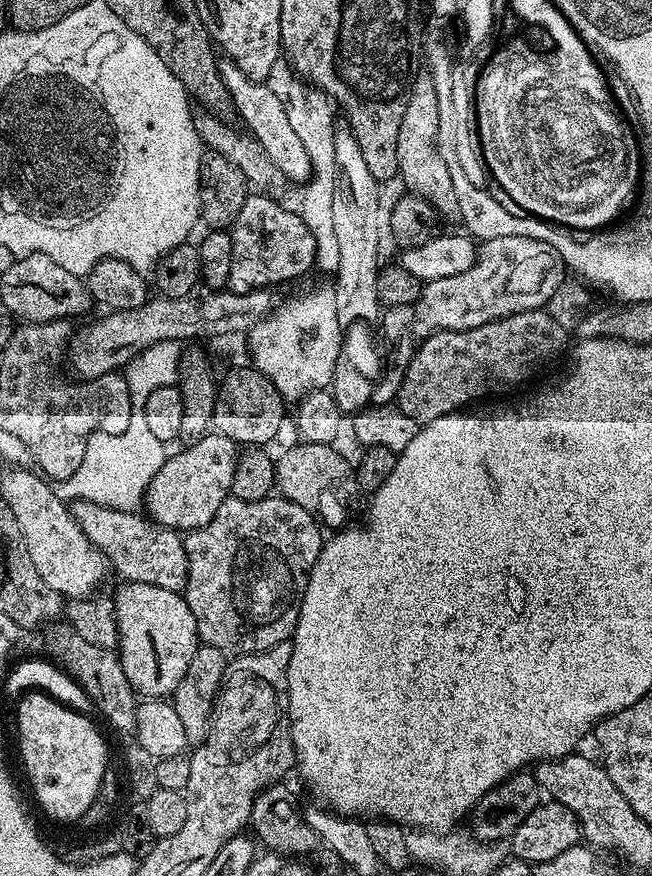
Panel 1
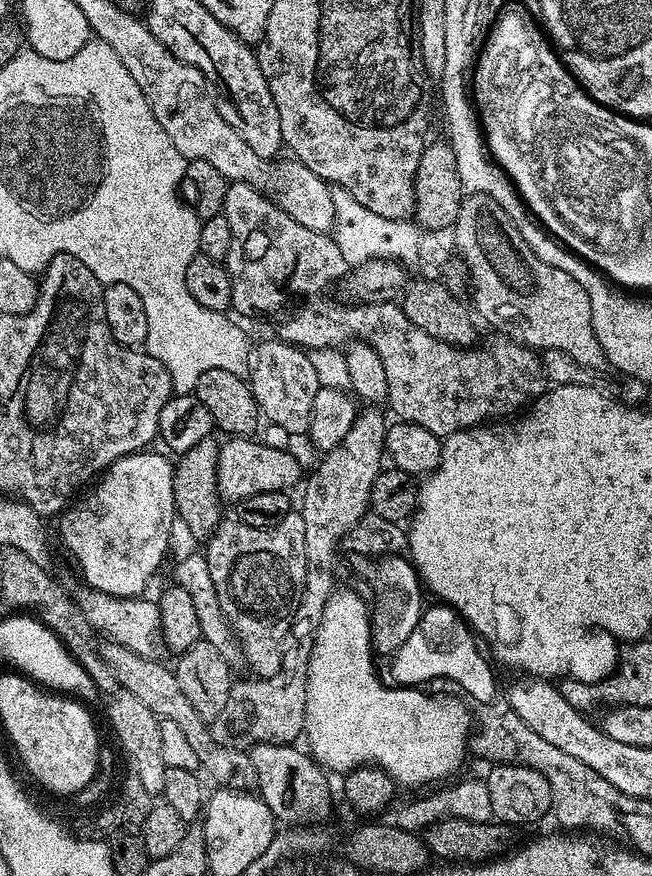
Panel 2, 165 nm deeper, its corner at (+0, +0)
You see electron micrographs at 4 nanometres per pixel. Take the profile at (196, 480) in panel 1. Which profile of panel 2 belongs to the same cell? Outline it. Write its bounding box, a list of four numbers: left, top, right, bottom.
[216,438,301,502]

